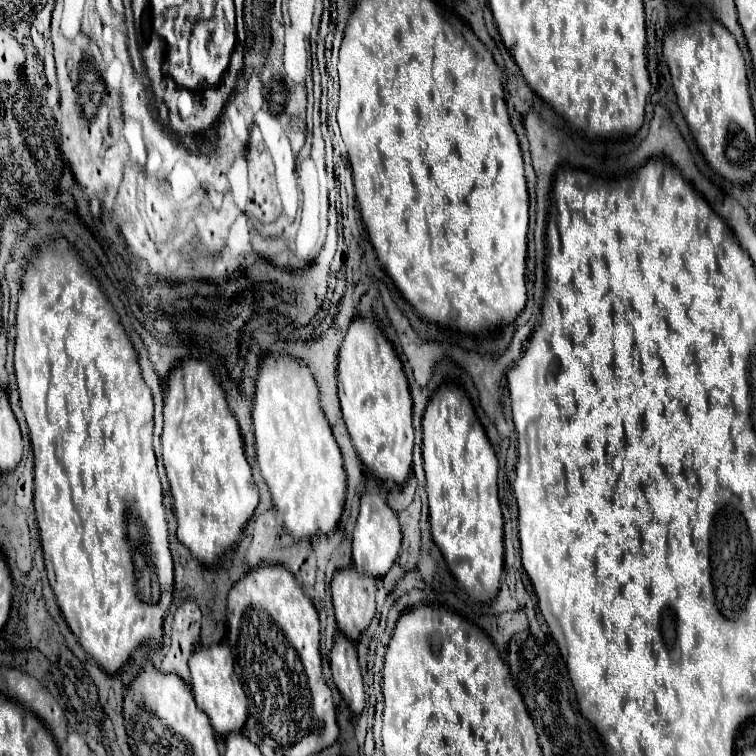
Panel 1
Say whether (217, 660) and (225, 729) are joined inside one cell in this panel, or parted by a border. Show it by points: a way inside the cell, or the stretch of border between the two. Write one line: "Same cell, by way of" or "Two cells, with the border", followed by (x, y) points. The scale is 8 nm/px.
Same cell, by way of (219, 688)

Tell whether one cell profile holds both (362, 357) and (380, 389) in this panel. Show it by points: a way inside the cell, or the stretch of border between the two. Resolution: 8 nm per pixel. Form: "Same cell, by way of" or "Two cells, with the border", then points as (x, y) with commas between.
Same cell, by way of (371, 379), (380, 386)

